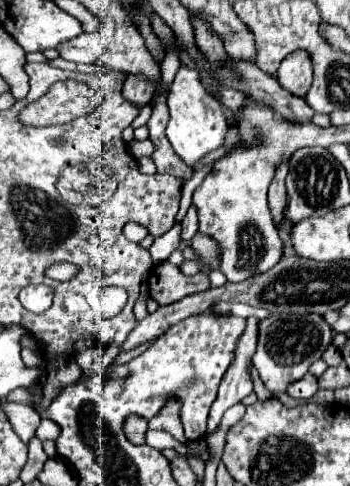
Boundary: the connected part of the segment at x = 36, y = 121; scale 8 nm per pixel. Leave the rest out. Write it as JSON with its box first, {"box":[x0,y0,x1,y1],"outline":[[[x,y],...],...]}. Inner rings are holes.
{"box":[21,80,103,126],"outline":[[[75,80],[58,81],[42,98],[21,112],[21,122],[29,126],[67,124],[95,110],[103,98],[102,90],[95,93]]]}

